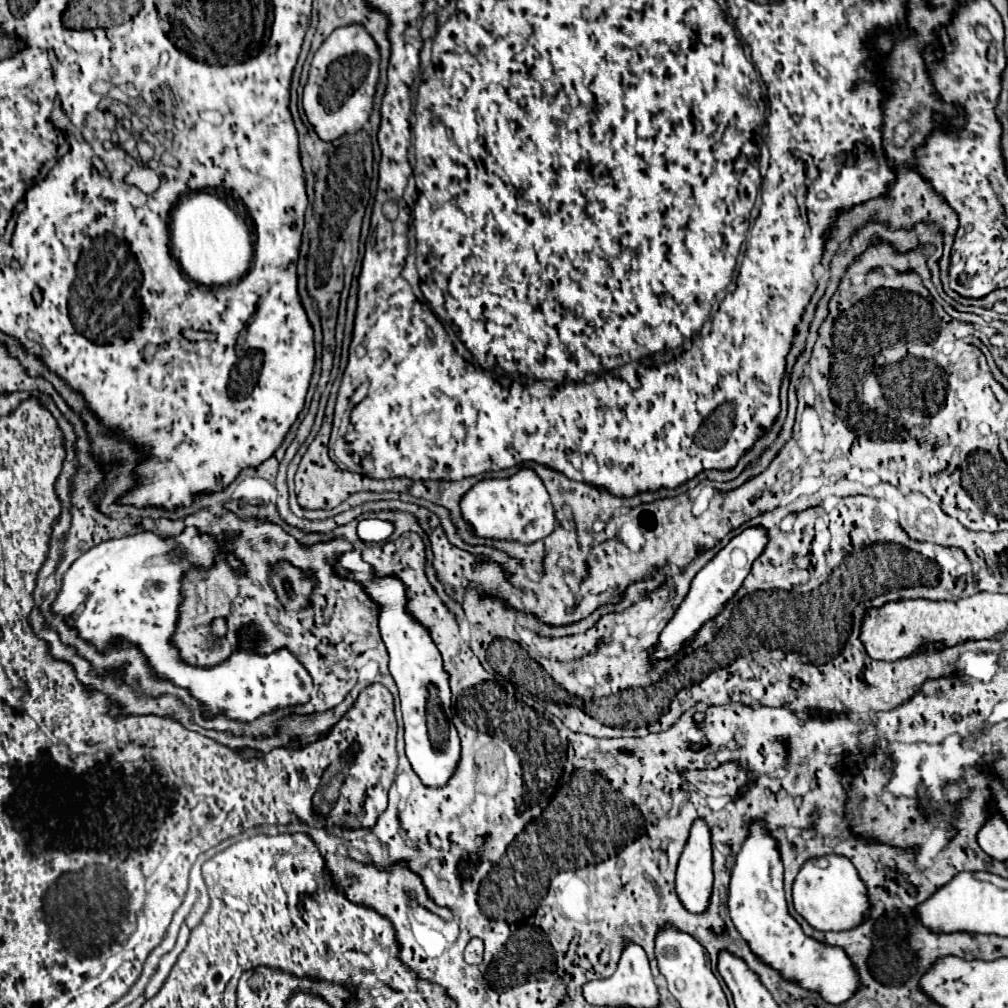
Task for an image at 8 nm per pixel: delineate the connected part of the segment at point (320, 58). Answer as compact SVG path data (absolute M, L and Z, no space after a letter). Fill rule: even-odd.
M353 24L353 28L337 28L315 52L309 78L303 88L303 110L323 142L337 140L343 134L355 134L365 126L373 108L375 84L379 80L379 52L373 38Z

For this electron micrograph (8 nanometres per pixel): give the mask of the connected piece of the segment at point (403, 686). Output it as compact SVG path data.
M351 550L351 552L347 552L339 558L337 574L363 584L365 590L369 592L369 596L373 596L373 600L377 600L381 604L379 628L381 628L381 638L383 638L383 642L387 646L387 652L389 652L389 658L391 658L389 660L389 670L391 670L391 676L397 682L399 696L401 696L407 758L409 758L413 770L417 772L417 776L423 780L425 786L441 788L441 786L447 784L449 776L453 776L453 768L457 766L459 752L461 752L459 736L457 736L453 724L447 726L447 736L443 740L443 750L437 750L431 744L429 732L427 732L427 702L429 702L429 698L435 696L437 700L443 700L443 706L451 706L449 676L445 676L445 670L443 670L443 664L441 664L441 654L437 652L437 648L435 648L433 640L429 638L429 634L425 632L425 628L421 628L421 624L417 624L413 620L413 616L405 610L407 598L405 598L405 588L403 588L401 580L397 580L393 576L389 576L385 580L375 578L369 564L365 564L361 560L359 550Z

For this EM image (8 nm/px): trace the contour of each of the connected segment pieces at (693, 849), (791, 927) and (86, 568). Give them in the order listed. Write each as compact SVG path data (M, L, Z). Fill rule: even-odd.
M695 820L687 846L679 858L675 890L687 912L701 914L713 894L711 834L703 820Z
M763 822L749 828L749 838L737 854L729 886L729 912L751 952L765 966L777 970L783 980L797 980L801 988L821 994L827 1004L843 1004L861 988L859 972L847 952L807 936L799 922L789 914L783 894L783 864L777 844L767 834Z
M187 528L183 534L175 538L159 538L153 532L143 532L135 536L125 536L119 540L107 540L101 542L99 546L87 550L81 554L65 572L61 590L51 604L51 610L55 614L61 614L65 622L75 626L79 638L83 638L87 644L95 646L97 652L107 652L111 648L117 648L121 642L127 642L129 646L135 646L147 660L151 672L163 680L171 682L179 688L189 690L189 694L199 700L199 710L203 718L215 718L223 714L229 720L239 720L239 722L253 722L263 714L273 714L281 708L287 706L297 706L309 702L313 682L309 672L301 666L301 662L287 650L279 650L267 656L261 654L251 654L245 650L237 650L231 654L231 658L219 666L213 668L195 668L179 660L177 648L169 644L173 632L175 632L175 620L177 620L177 608L181 602L181 578L183 574L191 568L189 564L195 566L205 566L209 568L213 564L213 556L227 552L221 546L221 538L213 538L207 534L201 534L197 528Z

